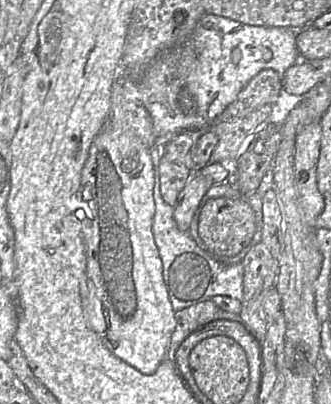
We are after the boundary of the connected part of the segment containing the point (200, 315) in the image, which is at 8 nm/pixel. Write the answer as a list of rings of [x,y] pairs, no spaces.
[[[211,299],[175,312],[176,327],[171,336],[166,358],[175,361],[181,343],[194,331],[216,320],[240,321],[239,315],[219,308]]]

